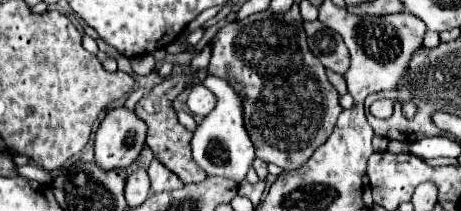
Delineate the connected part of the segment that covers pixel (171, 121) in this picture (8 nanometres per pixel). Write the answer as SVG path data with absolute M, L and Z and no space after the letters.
M175 74L175 76L169 76L165 78L161 84L157 84L151 92L147 92L141 102L137 102L135 106L135 114L147 124L147 146L151 148L151 152L155 154L155 158L165 166L169 168L173 174L177 174L185 184L189 182L201 182L205 180L207 176L203 176L193 158L191 158L191 136L193 132L189 132L185 126L179 124L177 120L177 114L173 110L173 100L179 96L179 92L185 88L185 84L191 84L194 86L197 83L197 80L192 75L185 74Z

